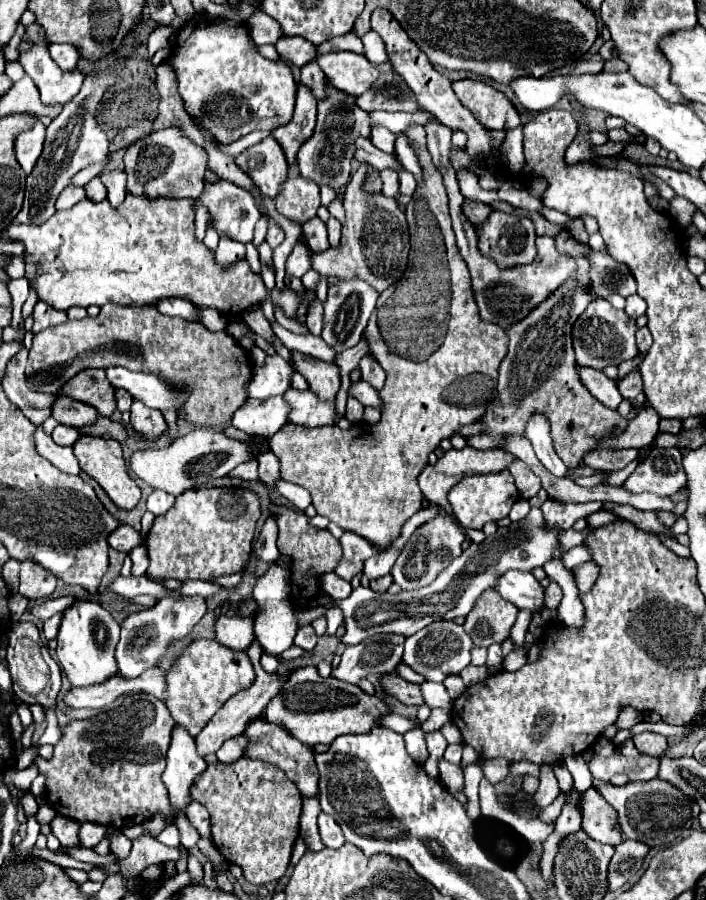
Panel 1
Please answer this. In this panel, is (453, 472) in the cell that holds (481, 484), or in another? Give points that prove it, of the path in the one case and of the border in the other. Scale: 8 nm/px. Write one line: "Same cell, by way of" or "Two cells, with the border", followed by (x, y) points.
Two cells, with the border (456, 517), (451, 503), (448, 501), (448, 493), (454, 485), (472, 475), (489, 475), (490, 473), (500, 473), (500, 471), (508, 470)

